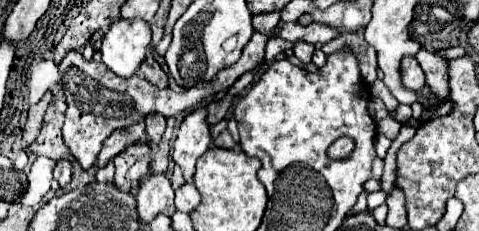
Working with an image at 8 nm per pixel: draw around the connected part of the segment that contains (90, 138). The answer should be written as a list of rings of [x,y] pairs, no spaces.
[[[280,21],[280,25],[270,35],[254,31],[250,43],[246,43],[246,47],[242,49],[242,55],[240,55],[238,63],[234,63],[234,67],[224,67],[222,71],[218,71],[218,75],[214,75],[214,79],[210,83],[198,83],[196,87],[188,89],[186,93],[174,93],[170,87],[160,91],[158,87],[154,87],[152,83],[148,83],[146,79],[142,79],[138,75],[122,79],[122,77],[114,75],[104,63],[96,63],[94,59],[84,59],[84,55],[76,49],[68,51],[62,57],[60,65],[58,65],[60,87],[62,87],[62,91],[66,95],[66,103],[68,103],[66,121],[64,121],[64,127],[62,127],[66,147],[76,157],[76,161],[82,165],[82,169],[94,167],[96,159],[98,159],[98,153],[102,149],[102,143],[112,131],[130,127],[130,125],[134,125],[136,121],[144,119],[150,113],[160,113],[164,117],[174,117],[180,111],[200,103],[202,99],[206,101],[212,95],[216,95],[218,91],[228,89],[242,73],[254,69],[258,63],[264,61],[264,47],[266,47],[268,39],[282,37],[282,35],[286,37],[286,41],[292,41],[292,43],[304,41],[304,43],[310,43],[310,45],[316,45],[316,43],[324,45],[326,41],[334,39],[338,35],[338,31],[332,29],[332,27],[324,27],[322,23],[310,23],[310,25],[302,27],[300,23],[284,23],[284,21]]]

